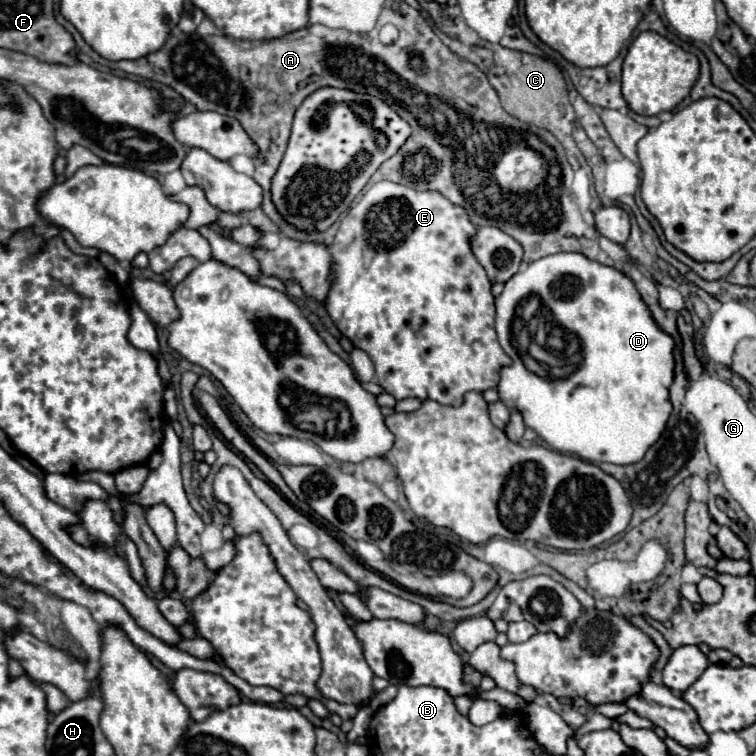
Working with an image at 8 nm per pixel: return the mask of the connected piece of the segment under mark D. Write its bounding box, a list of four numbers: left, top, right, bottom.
[494,252,674,466]

